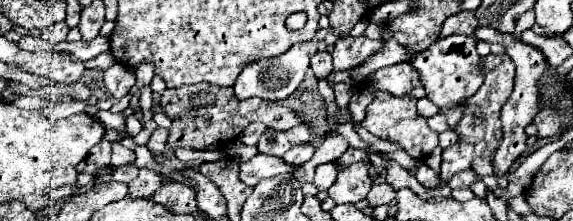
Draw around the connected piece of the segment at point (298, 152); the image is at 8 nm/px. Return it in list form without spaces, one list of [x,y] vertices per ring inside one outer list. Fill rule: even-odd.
[[[302,144],[302,146],[294,146],[292,150],[288,150],[282,160],[292,164],[292,166],[302,166],[304,162],[308,162],[314,156],[314,148],[310,144]]]

